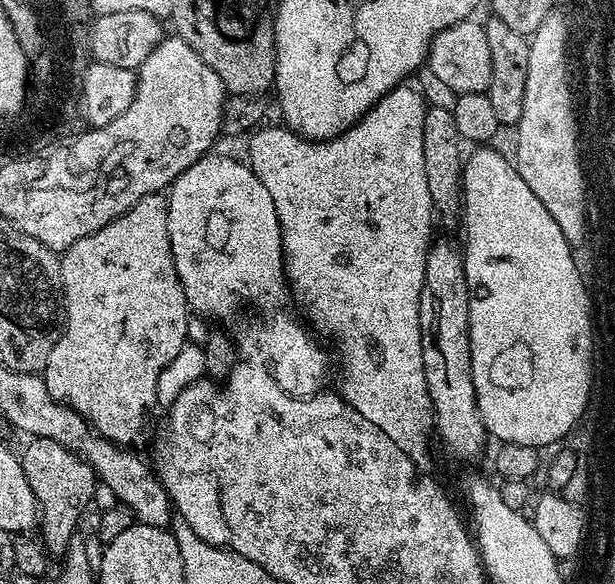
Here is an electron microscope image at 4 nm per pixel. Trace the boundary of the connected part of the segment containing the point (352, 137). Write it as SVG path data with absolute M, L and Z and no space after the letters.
M401 84L395 86L386 96L382 96L382 100L378 100L378 104L374 104L370 112L362 115L350 129L343 130L336 138L330 138L327 142L313 142L301 138L299 134L283 124L265 125L249 137L253 138L248 142L248 155L246 155L248 165L256 173L258 180L266 184L266 192L270 192L271 198L274 199L284 245L284 273L288 275L291 297L295 301L297 298L308 309L314 310L313 320L324 322L325 328L333 330L337 340L340 341L340 350L344 353L340 358L340 370L344 373L344 379L340 382L338 394L359 414L366 416L370 424L382 428L382 432L386 432L386 436L390 436L390 440L394 440L394 444L398 444L398 448L402 448L402 452L409 454L421 468L427 467L428 457L432 454L432 438L434 442L434 415L426 384L426 372L422 364L422 328L420 327L422 280L426 280L426 256L434 241L432 235L434 207L430 200L430 188L426 184L426 159L422 157L422 124L425 109L425 100L419 92L411 85Z

